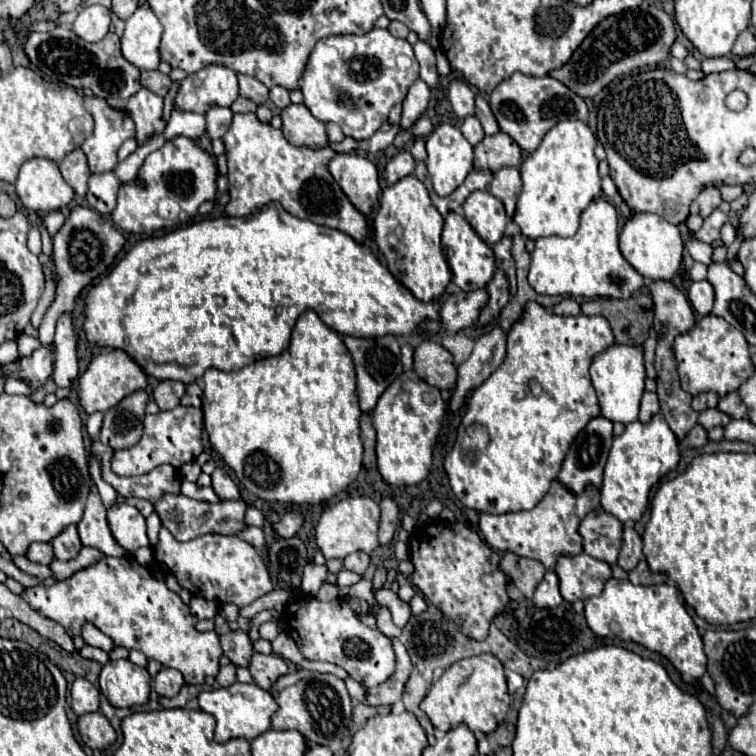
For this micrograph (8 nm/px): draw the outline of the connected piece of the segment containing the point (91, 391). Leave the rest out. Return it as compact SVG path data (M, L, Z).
M112 349L106 353L100 353L92 359L92 363L88 365L88 369L84 371L84 375L78 379L78 395L80 395L80 405L84 407L86 413L94 413L94 411L108 411L110 407L118 405L118 401L122 401L126 395L146 389L148 387L148 375L144 373L144 369L122 349Z

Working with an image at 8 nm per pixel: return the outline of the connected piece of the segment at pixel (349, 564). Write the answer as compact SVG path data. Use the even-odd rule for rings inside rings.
M350 553L348 557L344 557L344 567L352 573L362 575L370 565L370 557L366 553Z

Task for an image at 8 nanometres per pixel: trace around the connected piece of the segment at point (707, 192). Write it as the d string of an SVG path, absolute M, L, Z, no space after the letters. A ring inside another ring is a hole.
M706 187L692 203L692 213L698 213L702 217L708 217L718 205L720 205L720 189L718 187Z

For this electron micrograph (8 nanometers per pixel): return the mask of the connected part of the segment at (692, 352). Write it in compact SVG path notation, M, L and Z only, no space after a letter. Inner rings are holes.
M702 317L690 333L676 337L674 351L678 359L682 389L686 389L690 395L716 391L720 397L724 397L726 393L736 391L742 385L742 381L746 381L750 373L754 373L754 367L750 365L750 347L746 339L738 329L722 321L722 317Z

